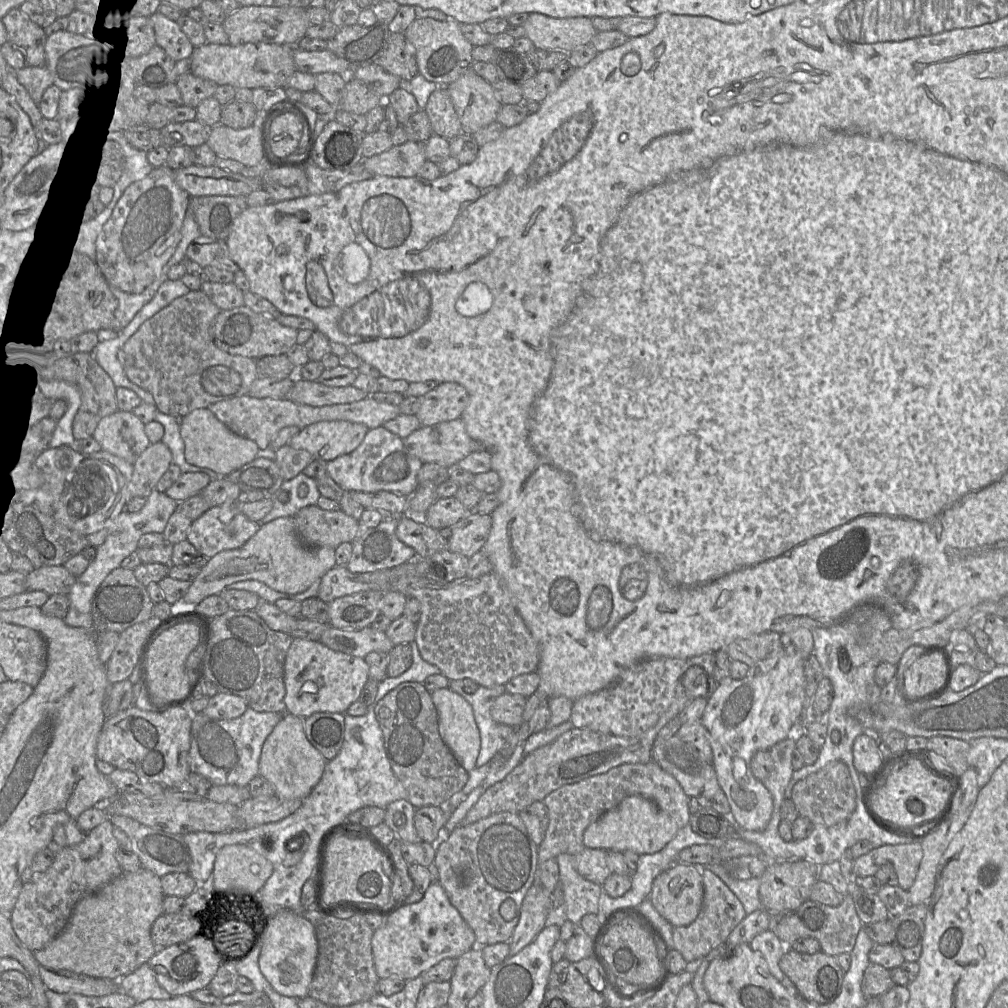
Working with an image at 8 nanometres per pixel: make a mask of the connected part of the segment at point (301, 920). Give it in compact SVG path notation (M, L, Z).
M282 908L269 919L261 945L259 968L272 988L281 995L296 999L308 996L318 957L315 926L303 916Z

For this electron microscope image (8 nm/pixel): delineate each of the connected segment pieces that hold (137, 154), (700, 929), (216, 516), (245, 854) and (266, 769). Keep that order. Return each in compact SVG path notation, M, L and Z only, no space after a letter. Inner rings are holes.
M124 142L125 166L119 179L112 185L111 206L115 206L125 189L133 182L145 178L153 166L147 160L147 152L132 147Z
M701 867L699 868L703 877L704 898L701 910L697 918L687 926L673 927L672 939L673 948L681 953L687 963L701 960L712 949L718 945L725 943L732 930L745 918L746 914L744 907L737 896L730 890L730 888L711 870Z
M232 504L209 507L199 518L192 521L187 540L198 552L210 559L223 550L232 550L244 545L259 529L257 522L248 519Z
M242 844L226 845L218 851L214 861L214 890L234 898L254 896L263 888L272 873L271 862L252 848Z
M286 714L262 746L259 774L272 784L275 795L283 799L307 798L319 783L328 762L307 739L303 719Z

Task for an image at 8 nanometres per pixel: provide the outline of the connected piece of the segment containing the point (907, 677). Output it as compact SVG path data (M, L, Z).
M931 653L914 661L904 670L905 697L908 701L934 699L944 687L948 669L940 653Z

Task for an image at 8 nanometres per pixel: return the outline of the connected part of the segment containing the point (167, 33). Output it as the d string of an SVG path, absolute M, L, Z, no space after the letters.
M159 12L150 16L155 32L155 42L174 60L190 58L194 46L180 29L176 21L171 20Z

